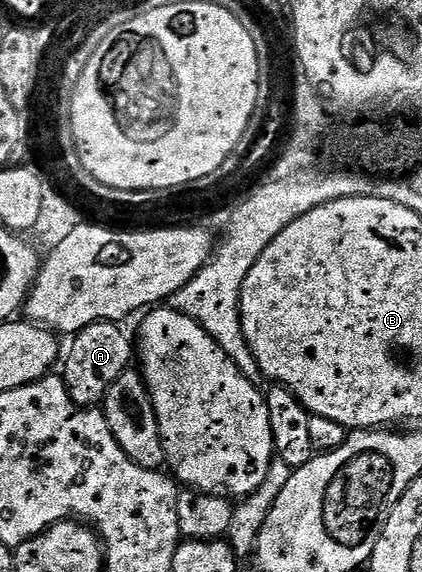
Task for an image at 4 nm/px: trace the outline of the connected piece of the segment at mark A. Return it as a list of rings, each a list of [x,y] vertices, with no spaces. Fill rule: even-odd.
[[[98,322],[78,331],[72,340],[73,348],[65,359],[63,378],[71,401],[82,409],[93,409],[104,404],[109,390],[118,382],[129,359],[129,347],[121,336],[116,322]]]

